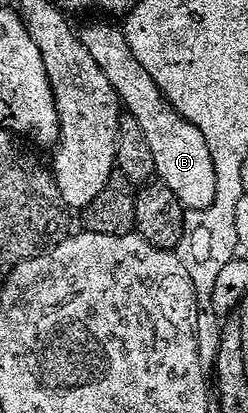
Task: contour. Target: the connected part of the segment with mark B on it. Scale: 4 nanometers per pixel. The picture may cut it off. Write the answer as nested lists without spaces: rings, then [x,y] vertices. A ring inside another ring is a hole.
[[[98,19],[95,23],[79,26],[77,32],[78,40],[84,45],[84,49],[88,49],[88,53],[92,53],[92,61],[96,61],[96,65],[100,65],[100,71],[104,73],[104,77],[108,77],[109,83],[116,90],[121,106],[127,114],[133,117],[135,128],[144,134],[148,149],[152,152],[157,180],[173,191],[185,210],[202,211],[207,208],[215,196],[216,179],[204,135],[167,102],[160,93],[159,87],[152,81],[152,77],[148,77],[148,69],[144,69],[140,65],[140,61],[136,61],[136,57],[132,57],[132,49],[128,49],[125,30],[119,24],[117,27],[114,23],[105,23],[104,20]]]

